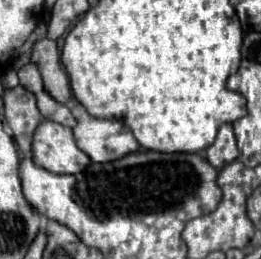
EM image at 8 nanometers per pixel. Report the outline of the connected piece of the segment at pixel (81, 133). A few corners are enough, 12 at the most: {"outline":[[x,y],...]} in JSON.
{"outline":[[82,105],[76,143],[94,163],[138,149],[118,119],[96,119]]}

